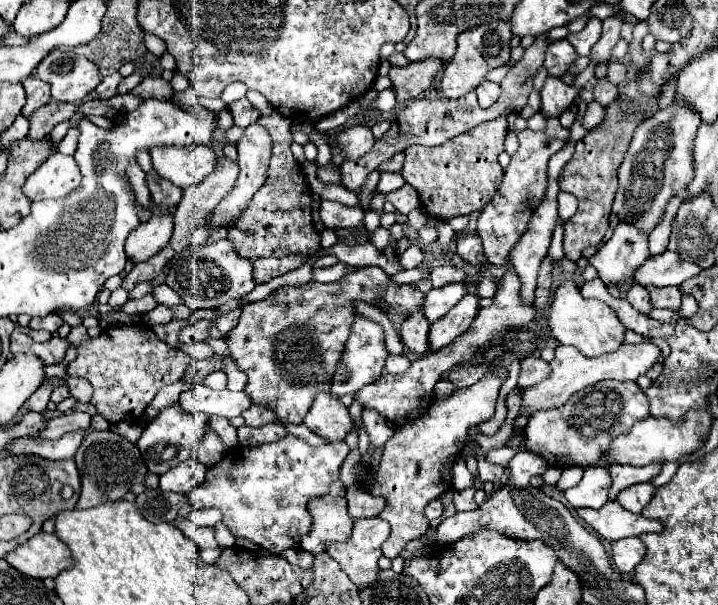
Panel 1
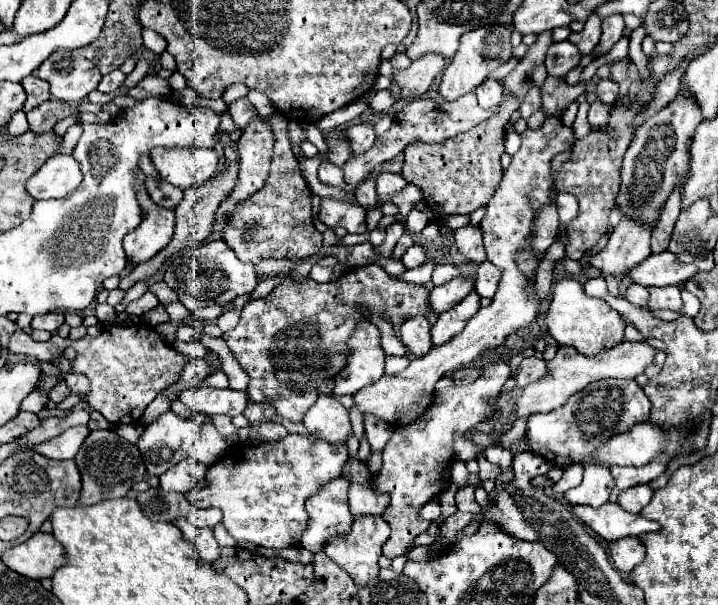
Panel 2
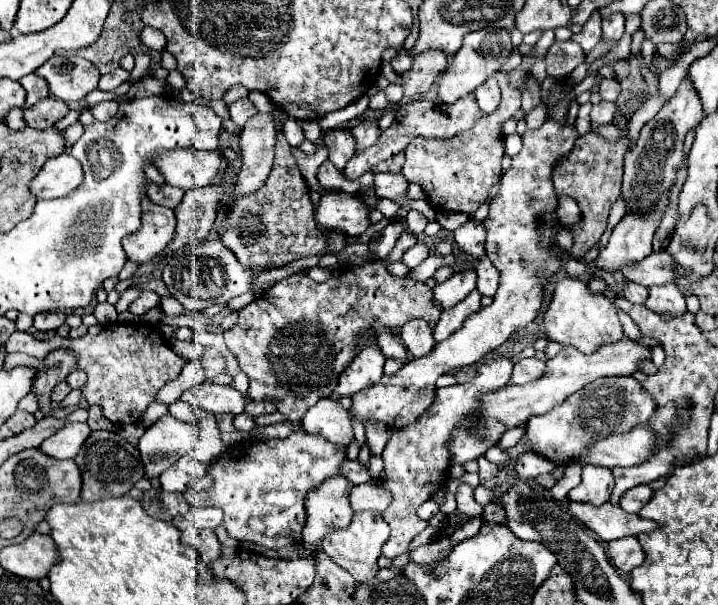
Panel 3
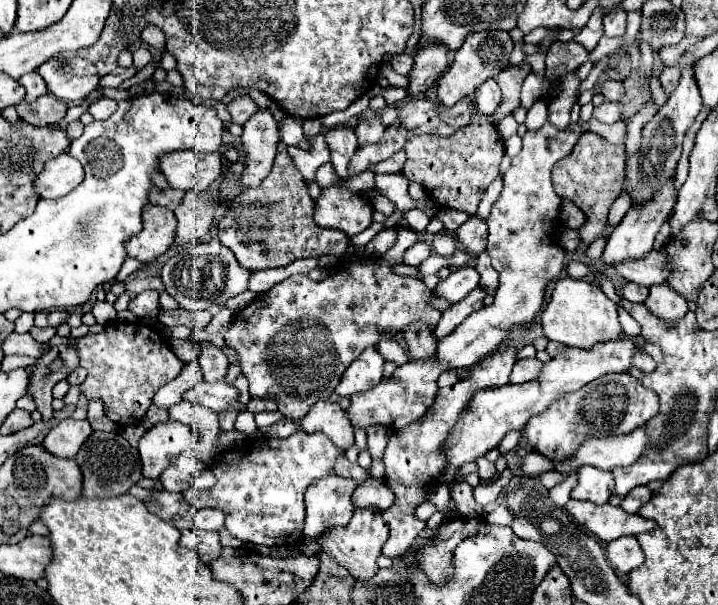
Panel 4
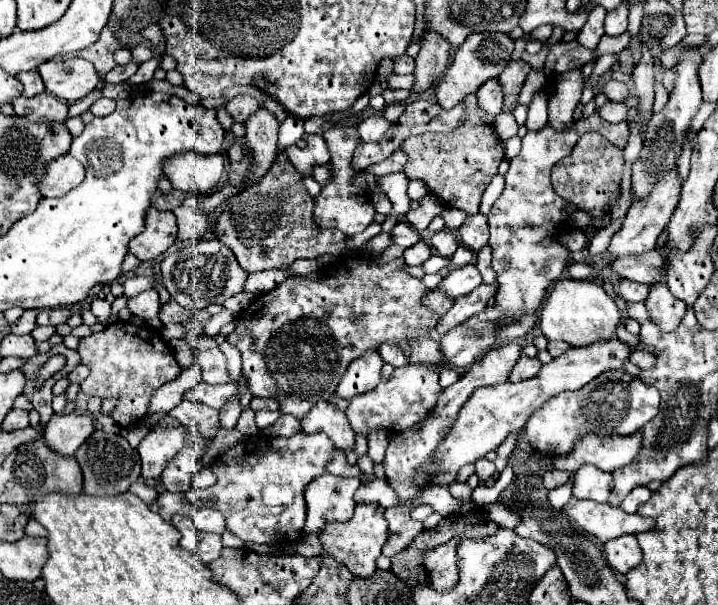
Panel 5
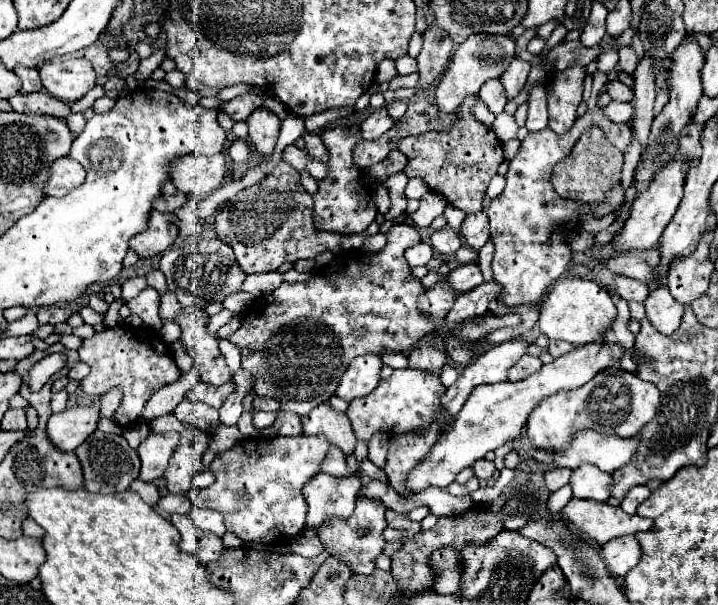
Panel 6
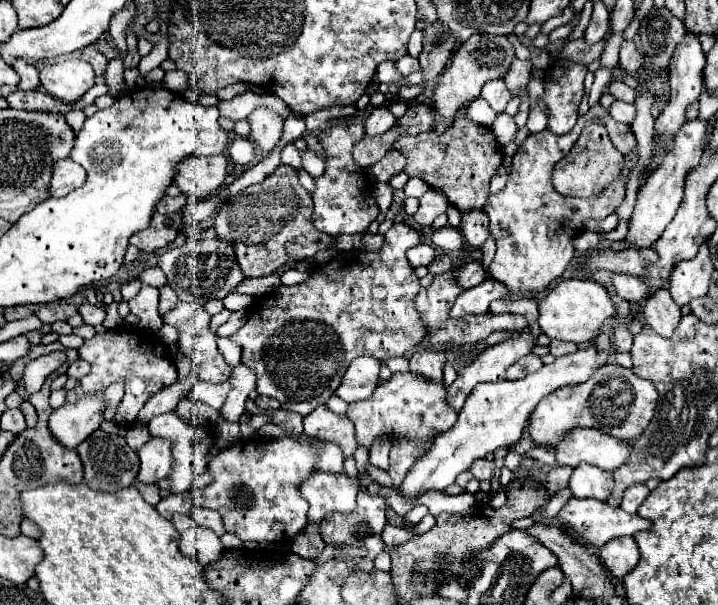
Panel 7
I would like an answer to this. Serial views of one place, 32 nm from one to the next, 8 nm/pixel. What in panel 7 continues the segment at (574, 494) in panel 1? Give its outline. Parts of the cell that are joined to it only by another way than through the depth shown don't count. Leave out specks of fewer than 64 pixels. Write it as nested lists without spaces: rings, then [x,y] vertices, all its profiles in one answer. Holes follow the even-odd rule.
[[[580,464],[570,476],[570,490],[576,498],[598,498],[608,500],[614,490],[614,476],[608,470]]]

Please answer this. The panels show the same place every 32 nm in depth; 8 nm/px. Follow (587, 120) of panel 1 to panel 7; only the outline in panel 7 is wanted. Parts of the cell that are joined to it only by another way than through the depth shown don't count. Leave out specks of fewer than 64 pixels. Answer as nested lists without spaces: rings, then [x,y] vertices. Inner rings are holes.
[[[616,100],[612,106],[610,106],[610,116],[622,124],[632,124],[634,118],[636,118],[636,106],[634,104],[628,104],[628,102],[622,102],[622,100]]]

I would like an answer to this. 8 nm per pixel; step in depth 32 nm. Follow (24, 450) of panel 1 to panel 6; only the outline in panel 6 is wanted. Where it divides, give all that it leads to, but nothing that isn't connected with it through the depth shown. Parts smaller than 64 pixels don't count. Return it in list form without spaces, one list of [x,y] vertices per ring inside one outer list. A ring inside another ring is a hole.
[[[88,398],[86,404],[76,404],[72,408],[64,408],[62,412],[54,412],[48,420],[48,438],[64,452],[76,450],[96,428],[100,422],[100,402]]]

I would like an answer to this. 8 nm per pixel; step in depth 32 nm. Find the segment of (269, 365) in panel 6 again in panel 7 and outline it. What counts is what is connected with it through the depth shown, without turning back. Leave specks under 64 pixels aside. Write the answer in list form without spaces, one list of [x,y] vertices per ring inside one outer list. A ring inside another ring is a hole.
[[[394,223],[386,232],[384,246],[380,250],[368,252],[358,248],[338,252],[334,260],[312,270],[308,280],[288,288],[280,286],[276,292],[260,296],[248,310],[246,326],[232,336],[232,340],[242,346],[242,362],[258,376],[256,390],[280,400],[282,408],[306,416],[334,394],[354,358],[374,356],[386,364],[388,358],[410,356],[414,346],[424,340],[424,326],[420,324],[420,316],[416,316],[414,308],[414,296],[420,290],[420,282],[406,260],[406,250],[416,244],[420,244],[420,236],[414,228]]]

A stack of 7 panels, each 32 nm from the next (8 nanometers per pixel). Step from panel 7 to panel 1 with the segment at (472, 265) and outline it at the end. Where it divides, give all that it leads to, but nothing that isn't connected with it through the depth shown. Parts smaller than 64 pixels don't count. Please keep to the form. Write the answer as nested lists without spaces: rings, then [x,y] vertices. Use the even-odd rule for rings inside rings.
[[[452,282],[446,284],[442,288],[434,288],[428,292],[426,296],[426,304],[424,304],[424,314],[430,320],[430,324],[434,324],[438,318],[442,318],[456,302],[462,300],[462,296],[468,292],[466,282]]]

